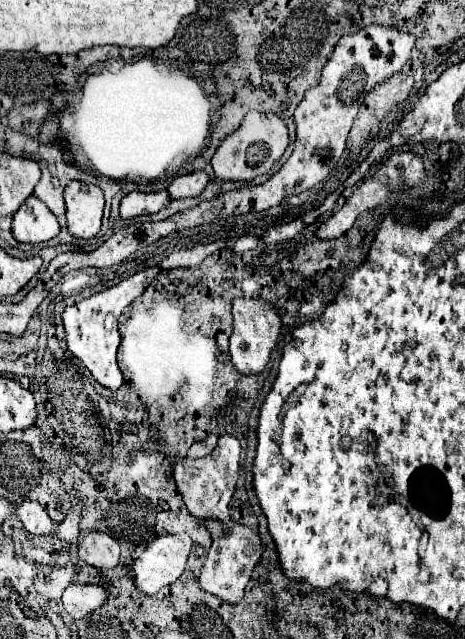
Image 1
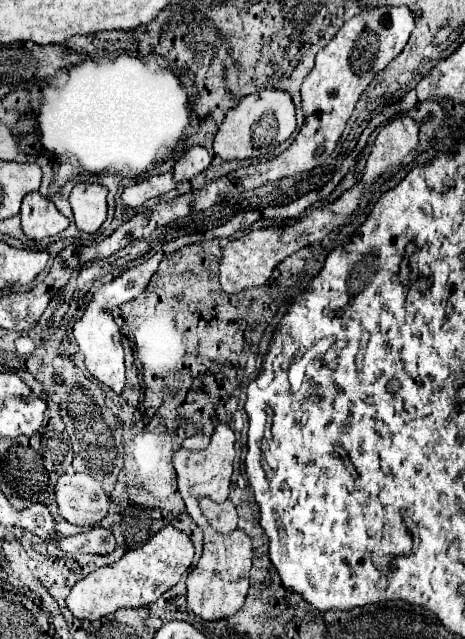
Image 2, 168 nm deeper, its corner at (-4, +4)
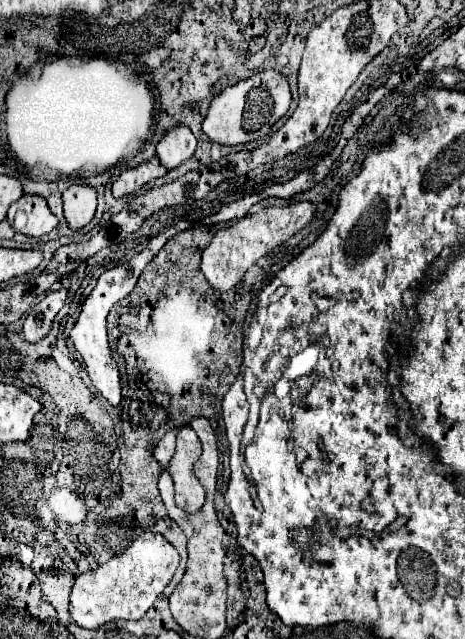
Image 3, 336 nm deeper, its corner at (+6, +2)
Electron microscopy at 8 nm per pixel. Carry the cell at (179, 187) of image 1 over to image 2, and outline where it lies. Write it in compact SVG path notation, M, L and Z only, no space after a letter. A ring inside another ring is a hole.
M190 146L174 164L174 180L180 184L184 180L190 180L192 176L200 174L210 164L210 154L204 150L204 146Z

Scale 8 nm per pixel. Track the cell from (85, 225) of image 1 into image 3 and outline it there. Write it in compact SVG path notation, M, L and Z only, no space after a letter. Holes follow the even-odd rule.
M70 186L64 190L64 218L70 230L84 228L96 212L96 190L90 186Z

